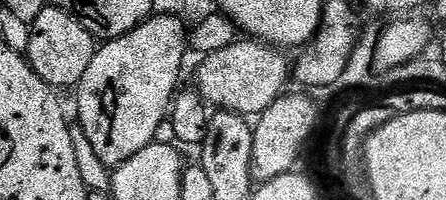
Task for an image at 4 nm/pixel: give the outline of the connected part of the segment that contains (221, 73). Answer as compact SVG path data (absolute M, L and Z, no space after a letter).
M237 40L200 61L203 63L199 66L197 90L212 107L244 116L261 115L280 98L285 90L283 85L289 82L289 60L283 54L286 53L282 49L265 42Z

